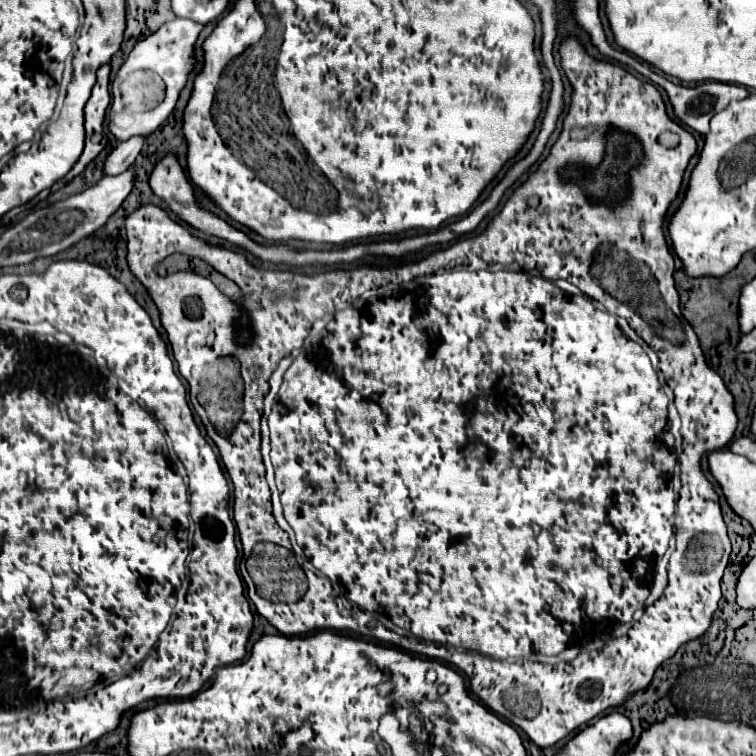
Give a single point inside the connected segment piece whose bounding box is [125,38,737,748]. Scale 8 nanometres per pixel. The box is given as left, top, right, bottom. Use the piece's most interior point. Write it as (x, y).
(468, 508)

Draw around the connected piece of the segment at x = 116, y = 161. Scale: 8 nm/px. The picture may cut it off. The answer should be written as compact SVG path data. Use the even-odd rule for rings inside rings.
M131 138L129 142L121 142L117 144L117 148L107 156L105 164L103 164L103 174L111 176L111 174L121 174L125 172L137 158L137 154L143 148L145 138Z

